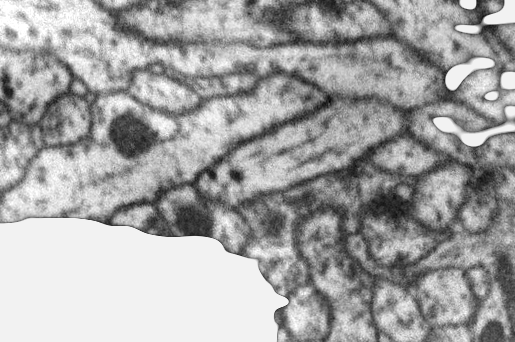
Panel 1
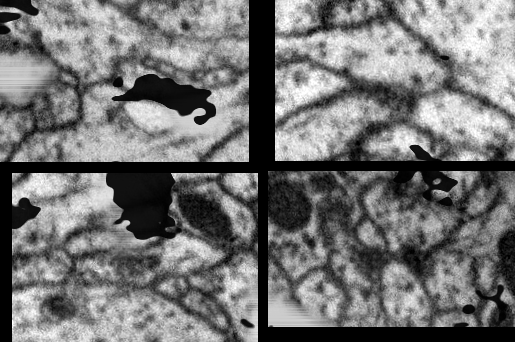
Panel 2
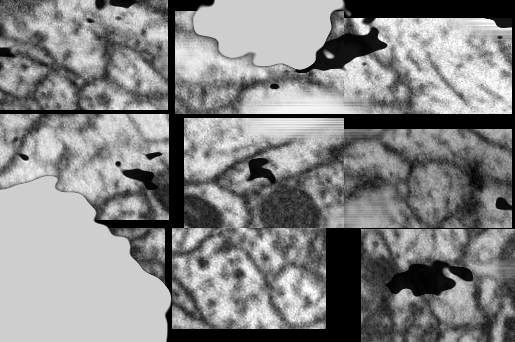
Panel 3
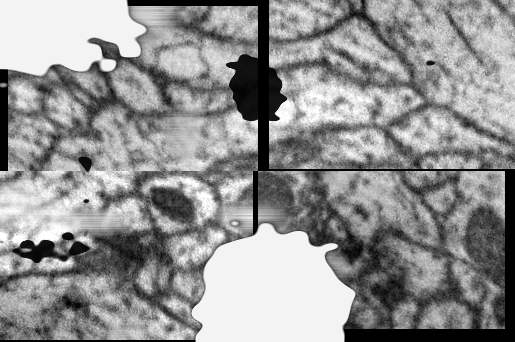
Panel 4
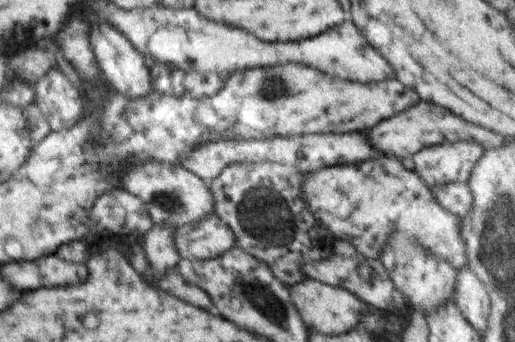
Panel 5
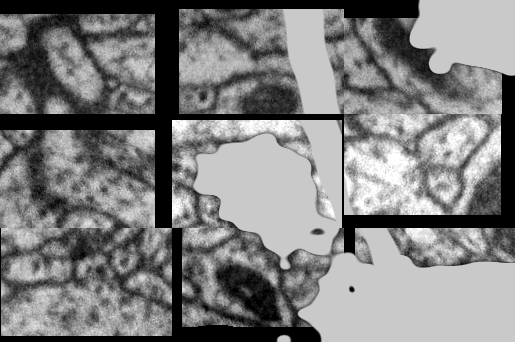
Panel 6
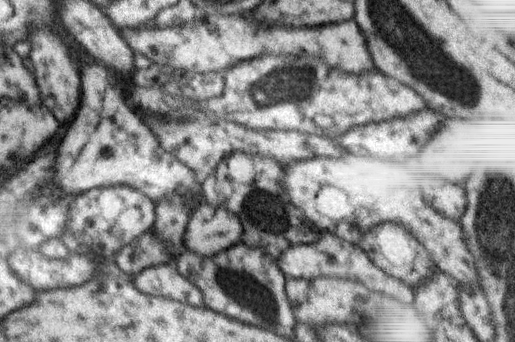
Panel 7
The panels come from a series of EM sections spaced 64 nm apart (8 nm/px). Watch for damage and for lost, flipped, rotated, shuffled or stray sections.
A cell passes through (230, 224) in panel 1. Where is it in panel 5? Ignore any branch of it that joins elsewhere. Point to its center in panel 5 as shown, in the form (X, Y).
(176, 197)

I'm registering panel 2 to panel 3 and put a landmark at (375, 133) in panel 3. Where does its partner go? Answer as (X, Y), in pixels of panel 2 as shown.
(392, 114)

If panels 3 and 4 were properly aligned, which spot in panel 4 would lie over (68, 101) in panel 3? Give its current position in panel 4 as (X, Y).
(81, 125)

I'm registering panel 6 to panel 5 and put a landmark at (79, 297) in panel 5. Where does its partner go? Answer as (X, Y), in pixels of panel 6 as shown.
(61, 294)

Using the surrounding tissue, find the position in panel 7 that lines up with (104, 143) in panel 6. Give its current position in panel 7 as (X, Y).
(143, 117)

